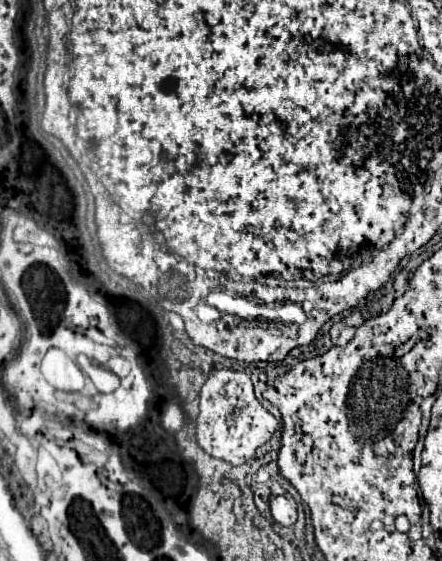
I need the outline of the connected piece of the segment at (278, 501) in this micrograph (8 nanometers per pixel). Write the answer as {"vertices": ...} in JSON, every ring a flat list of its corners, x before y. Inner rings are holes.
{"vertices":[[276,496,270,502,272,516,282,526,292,526,296,522,296,502,288,496]]}

